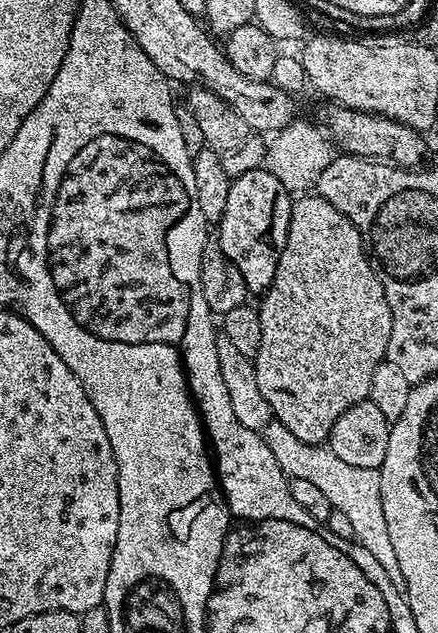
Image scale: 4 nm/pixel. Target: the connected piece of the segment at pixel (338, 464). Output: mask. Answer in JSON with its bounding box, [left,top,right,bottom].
[261,421,406,591]

